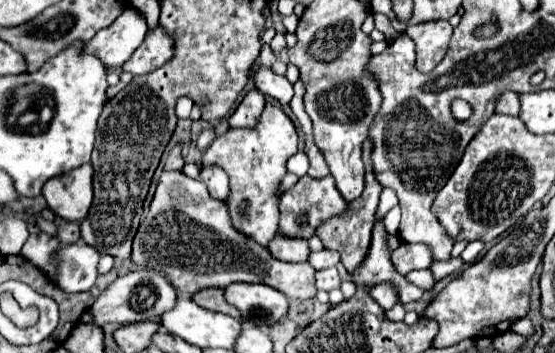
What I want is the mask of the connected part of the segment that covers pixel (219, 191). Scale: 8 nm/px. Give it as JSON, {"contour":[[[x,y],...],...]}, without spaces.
{"contour":[[[219,167],[201,169],[201,181],[209,187],[213,199],[219,199],[219,201],[227,203],[227,195],[231,191],[229,191],[229,177],[223,169],[219,169]]]}

